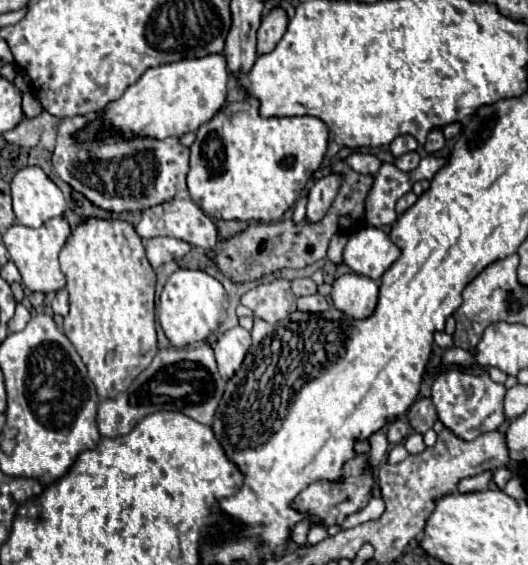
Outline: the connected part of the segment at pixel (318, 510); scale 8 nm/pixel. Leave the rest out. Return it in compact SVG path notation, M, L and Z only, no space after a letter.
M358 442L356 444L356 450L358 450L358 456L350 462L344 464L344 480L342 482L316 482L312 486L308 486L306 490L302 490L296 500L294 500L294 506L302 512L308 512L312 516L312 520L320 520L324 528L332 526L332 524L342 524L342 520L358 510L362 510L368 500L372 498L372 474L366 472L366 456L368 456L368 450L370 450L370 444L368 442Z

